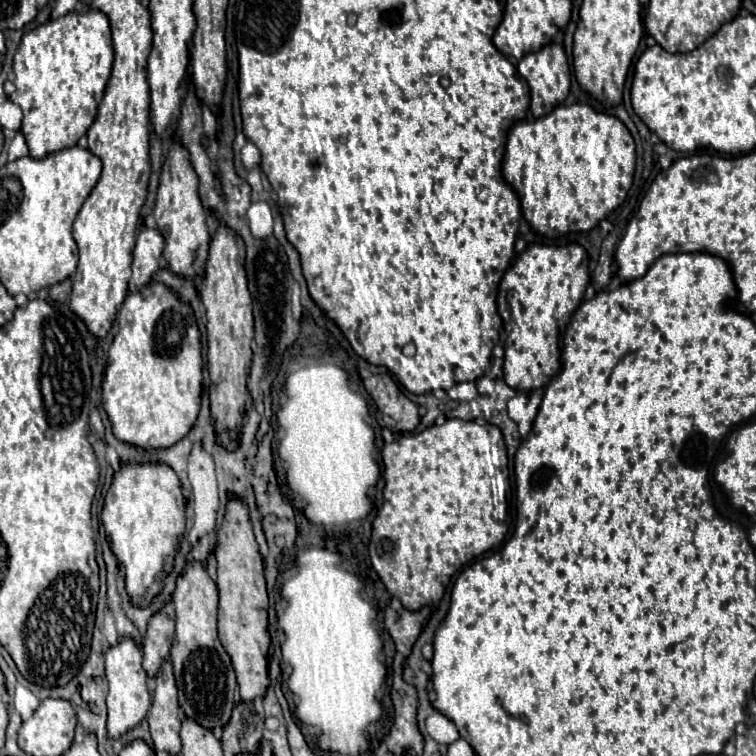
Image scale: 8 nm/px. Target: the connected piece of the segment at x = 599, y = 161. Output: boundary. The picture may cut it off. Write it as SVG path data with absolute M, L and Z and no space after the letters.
M574 103L570 107L566 105L556 105L548 115L544 117L538 117L538 119L532 119L532 121L518 121L510 127L508 131L508 143L506 143L506 155L504 155L504 167L502 167L502 173L504 173L504 179L512 185L512 189L516 191L516 195L520 197L520 205L522 205L522 213L526 217L526 221L534 227L536 233L544 235L544 237L560 237L564 233L574 233L574 231L590 231L592 227L598 225L600 219L608 217L626 197L630 185L632 185L632 175L634 175L634 167L636 167L636 145L634 145L634 139L630 135L630 131L626 129L626 125L610 115L610 113L602 113L602 111L596 111L594 107L590 107L588 103Z

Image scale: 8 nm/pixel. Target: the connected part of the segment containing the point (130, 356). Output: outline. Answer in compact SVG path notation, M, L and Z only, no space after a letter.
M158 283L126 297L102 381L102 407L112 421L114 437L144 451L166 449L192 429L200 395L202 351L192 309Z

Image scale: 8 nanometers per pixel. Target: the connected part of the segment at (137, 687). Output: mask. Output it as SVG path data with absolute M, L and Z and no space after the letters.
M122 639L106 651L106 679L110 685L106 705L108 705L108 735L110 739L120 739L124 733L134 729L152 705L148 691L148 677L142 669L142 651L130 641Z

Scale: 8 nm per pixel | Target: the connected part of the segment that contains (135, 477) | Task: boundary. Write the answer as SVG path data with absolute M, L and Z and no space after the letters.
M122 463L120 471L114 475L112 487L106 495L102 523L108 533L110 549L118 559L118 565L124 569L126 591L130 601L138 607L148 607L152 599L162 591L162 581L170 575L174 557L180 549L180 541L184 535L184 495L176 473L166 465L130 465Z

